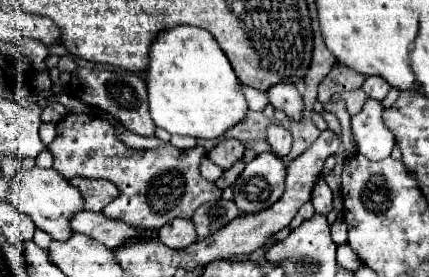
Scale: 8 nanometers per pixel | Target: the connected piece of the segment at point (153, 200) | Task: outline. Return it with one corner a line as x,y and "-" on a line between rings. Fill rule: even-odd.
70,113
70,115
66,115
56,125
56,137
54,137
54,141
50,143
48,149
54,155
54,165
52,167
58,173
62,173
66,179
86,177
86,179
108,179
108,181
116,183
118,189
120,189
120,195
118,195
118,199
108,203
102,209
102,213
108,219
122,221
126,225
140,227
144,231
158,231
162,225
170,223
176,217
190,219
194,209
198,209
206,201
220,199
220,195
222,195
222,191
214,183
202,179
202,175
200,175
200,163
206,157
204,147
196,145
192,149
180,151
180,149
170,147
170,143
166,143
160,149
132,149
132,147
124,145
116,137
114,127
106,119
100,119
96,115
88,115
88,113

